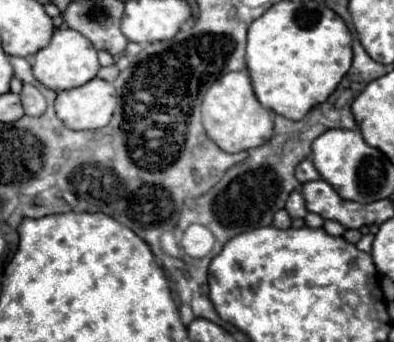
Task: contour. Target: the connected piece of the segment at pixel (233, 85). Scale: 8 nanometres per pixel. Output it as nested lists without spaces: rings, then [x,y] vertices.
[[[230,72],[224,74],[214,84],[206,86],[202,92],[200,104],[200,122],[206,134],[216,142],[224,152],[242,152],[250,148],[264,146],[272,138],[272,112],[262,108],[256,100],[248,72]]]

